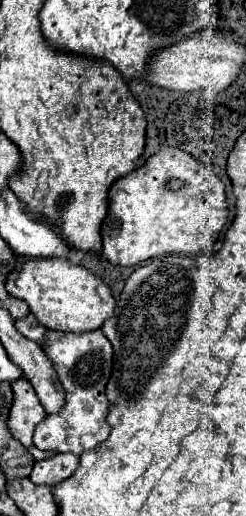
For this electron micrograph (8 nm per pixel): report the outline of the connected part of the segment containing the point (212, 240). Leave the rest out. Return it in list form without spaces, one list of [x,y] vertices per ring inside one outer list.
[[[162,148],[144,166],[120,178],[110,188],[110,210],[102,224],[102,254],[118,266],[136,266],[144,260],[166,254],[196,254],[216,244],[218,234],[228,218],[228,202],[222,180],[178,148]]]

